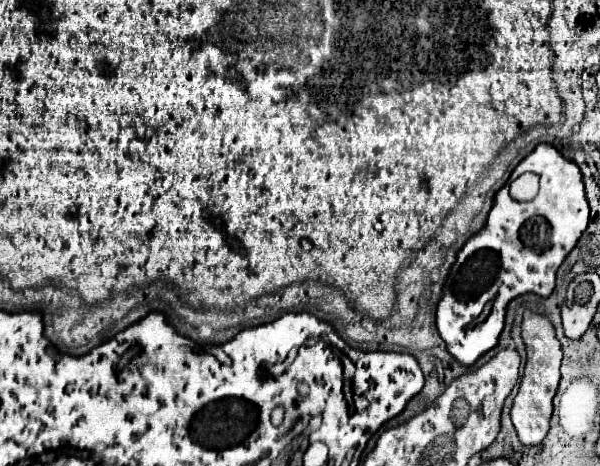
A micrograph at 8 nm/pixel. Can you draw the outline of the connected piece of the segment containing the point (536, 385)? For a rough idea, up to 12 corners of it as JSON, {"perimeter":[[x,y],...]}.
{"perimeter":[[529,309],[525,373],[511,419],[523,445],[549,431],[561,377],[551,321]]}

